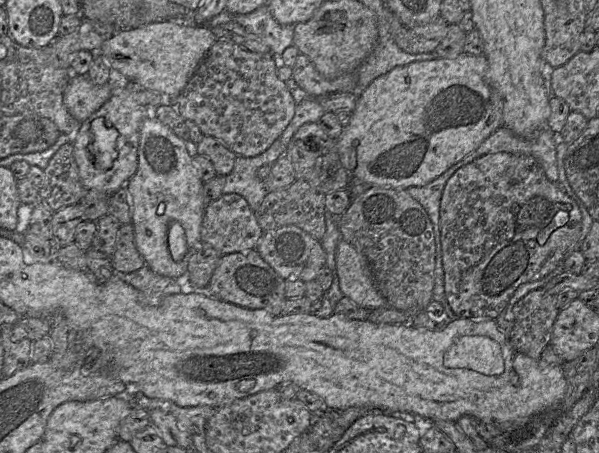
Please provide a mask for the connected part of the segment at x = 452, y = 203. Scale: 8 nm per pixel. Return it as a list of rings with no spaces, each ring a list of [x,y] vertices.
[[[509,152],[486,154],[458,169],[445,184],[439,218],[445,296],[455,317],[469,319],[495,320],[508,307],[509,299],[521,284],[539,280],[562,265],[566,251],[578,239],[582,227],[578,205],[561,187],[548,180],[539,161],[531,155]]]

